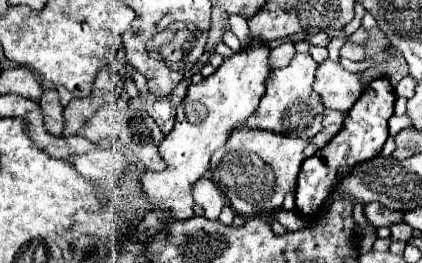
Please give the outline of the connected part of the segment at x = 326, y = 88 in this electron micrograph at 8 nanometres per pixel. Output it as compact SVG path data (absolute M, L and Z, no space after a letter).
M326 60L318 66L314 90L320 94L324 108L348 112L362 94L358 74L344 70L338 62Z

